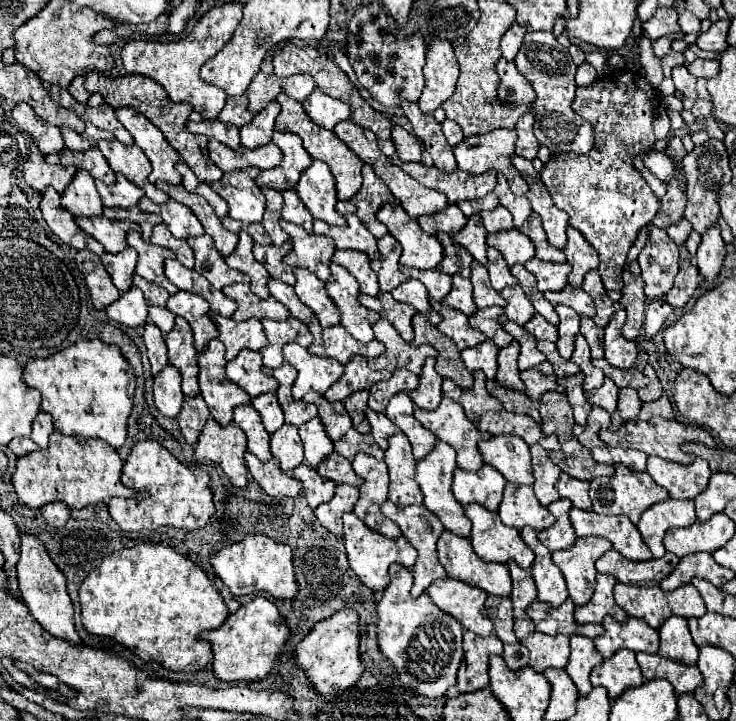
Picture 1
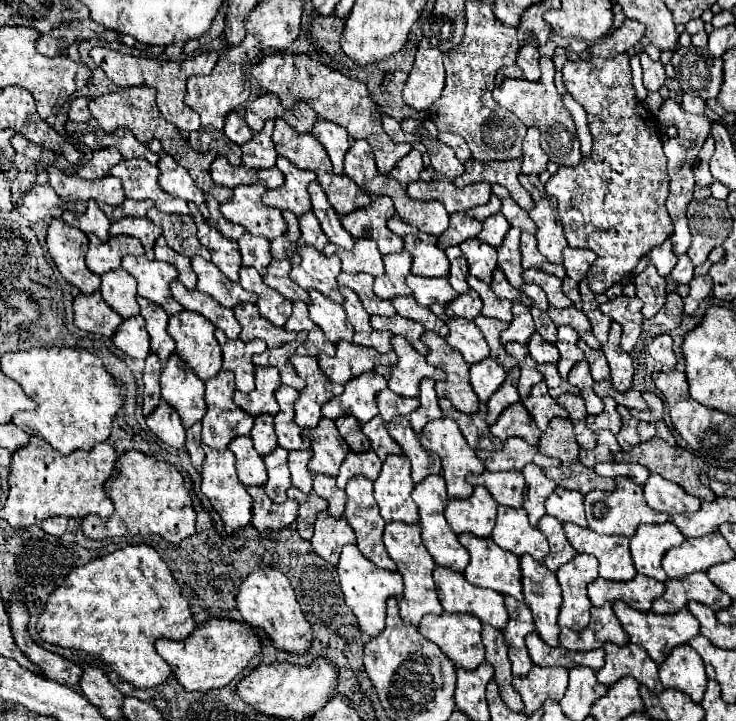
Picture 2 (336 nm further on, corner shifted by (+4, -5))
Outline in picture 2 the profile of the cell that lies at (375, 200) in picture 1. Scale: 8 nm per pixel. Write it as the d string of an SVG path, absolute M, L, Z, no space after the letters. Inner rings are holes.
M372 195L372 201L368 207L342 215L340 221L342 221L342 227L352 237L356 237L356 239L370 237L378 243L380 253L388 255L388 253L398 253L404 249L402 239L386 227L386 221L392 215L394 215L392 199L388 199L386 195Z

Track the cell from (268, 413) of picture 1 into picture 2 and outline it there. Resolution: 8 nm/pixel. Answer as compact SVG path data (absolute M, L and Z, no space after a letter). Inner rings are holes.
M264 413L254 417L254 427L252 427L252 441L254 441L254 449L260 455L268 455L278 443L276 443L276 433L274 433L274 423L272 423L272 415Z

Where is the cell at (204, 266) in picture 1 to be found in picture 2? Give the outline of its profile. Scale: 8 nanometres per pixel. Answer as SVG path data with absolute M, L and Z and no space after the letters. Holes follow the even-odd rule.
M196 255L196 259L192 259L192 269L198 275L196 287L202 293L214 297L222 307L232 309L238 303L256 303L256 295L244 291L240 283L236 283L236 295L234 295L230 289L230 281L224 279L224 275L220 275L220 269L216 269L210 261Z

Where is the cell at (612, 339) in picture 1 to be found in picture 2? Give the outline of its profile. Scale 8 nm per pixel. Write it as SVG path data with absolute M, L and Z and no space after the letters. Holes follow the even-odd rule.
M612 321L610 337L602 345L602 351L608 359L610 369L612 369L612 385L618 391L626 391L626 389L632 387L634 363L632 363L632 357L620 349L620 331L622 331L622 327L616 321Z

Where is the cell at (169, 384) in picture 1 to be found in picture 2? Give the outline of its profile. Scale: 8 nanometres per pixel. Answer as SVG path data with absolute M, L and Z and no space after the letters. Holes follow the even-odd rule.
M160 399L152 415L146 417L146 423L150 431L154 431L166 445L184 449L184 427L182 427L178 411L172 409L170 403L164 403L164 399Z

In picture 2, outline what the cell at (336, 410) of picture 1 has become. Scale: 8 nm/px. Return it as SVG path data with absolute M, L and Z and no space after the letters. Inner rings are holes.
M322 417L316 427L304 429L304 435L310 439L312 451L314 451L314 457L310 459L308 469L314 473L336 477L350 449L348 449L348 443L344 443L344 437L336 431L334 421Z

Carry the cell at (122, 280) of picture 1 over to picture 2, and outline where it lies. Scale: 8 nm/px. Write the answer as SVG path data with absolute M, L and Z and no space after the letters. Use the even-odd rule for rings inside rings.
M122 267L116 269L116 271L110 271L108 275L102 275L100 293L102 293L104 301L122 319L138 315L140 309L138 309L138 303L136 303L136 281Z

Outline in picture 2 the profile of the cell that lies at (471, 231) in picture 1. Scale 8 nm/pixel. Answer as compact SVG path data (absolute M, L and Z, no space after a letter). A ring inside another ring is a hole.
M468 239L460 245L462 253L468 259L470 275L478 277L484 283L492 281L492 271L496 269L496 249L480 239Z

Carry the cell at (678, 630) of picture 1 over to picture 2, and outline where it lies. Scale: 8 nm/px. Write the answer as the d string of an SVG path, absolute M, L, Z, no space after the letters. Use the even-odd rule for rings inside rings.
M686 643L684 647L676 647L668 659L660 665L660 681L662 685L680 689L692 697L692 701L700 703L706 691L708 677L704 675L704 663L700 663L700 655L692 651Z

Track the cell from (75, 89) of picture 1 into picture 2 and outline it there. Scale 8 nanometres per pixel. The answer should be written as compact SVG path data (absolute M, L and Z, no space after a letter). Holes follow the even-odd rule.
M84 97L74 99L74 101L72 101L72 105L70 105L70 111L68 111L68 119L70 119L70 121L78 121L78 123L88 121L88 119L90 119L88 99L84 99Z

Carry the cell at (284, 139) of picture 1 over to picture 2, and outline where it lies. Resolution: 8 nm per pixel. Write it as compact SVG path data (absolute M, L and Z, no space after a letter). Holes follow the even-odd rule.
M278 157L276 167L284 173L284 185L278 189L270 189L262 195L264 203L268 207L276 209L288 209L296 215L310 211L310 195L308 195L308 183L316 179L314 171L304 171L294 167L288 159Z

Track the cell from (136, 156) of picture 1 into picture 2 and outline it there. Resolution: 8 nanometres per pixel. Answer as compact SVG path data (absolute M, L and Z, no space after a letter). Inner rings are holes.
M122 159L110 171L110 175L122 179L126 197L130 199L152 199L156 209L162 213L178 213L190 215L188 203L176 197L166 195L158 187L158 167L148 163L146 159Z

